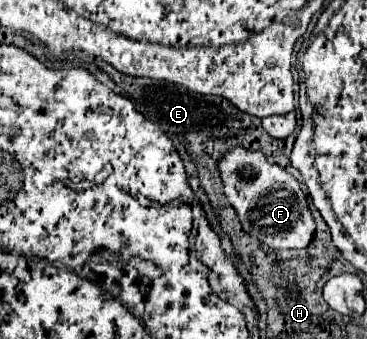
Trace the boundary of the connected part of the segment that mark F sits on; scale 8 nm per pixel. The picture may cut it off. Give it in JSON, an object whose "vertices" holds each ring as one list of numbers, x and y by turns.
{"vertices":[[234,148,220,162,220,176,222,176,222,184,224,184,224,194,226,194,228,202,234,206,234,210,238,212,242,228,248,234,252,234,254,238,258,238,260,242,264,242,266,246,276,248,276,250,280,250,280,248,306,248,310,244,310,240,314,236,314,228,316,228,314,218,308,210,308,202,306,202,306,196,304,196,300,184,284,168,270,164,262,152]]}

